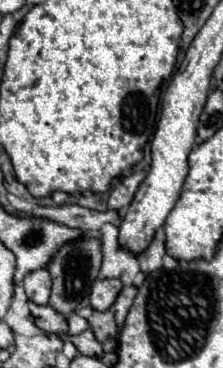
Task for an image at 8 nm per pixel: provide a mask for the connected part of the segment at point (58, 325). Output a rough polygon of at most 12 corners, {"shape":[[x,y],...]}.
{"shape":[[30,303],[36,325],[46,333],[68,333],[66,319],[52,307]]}

